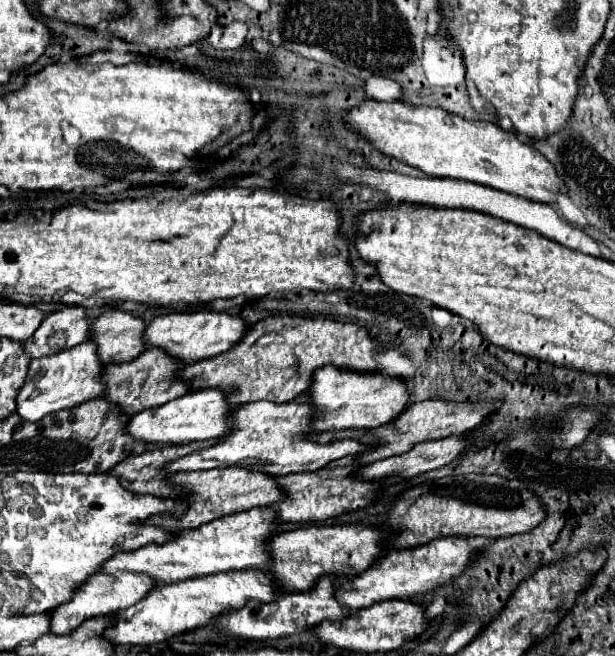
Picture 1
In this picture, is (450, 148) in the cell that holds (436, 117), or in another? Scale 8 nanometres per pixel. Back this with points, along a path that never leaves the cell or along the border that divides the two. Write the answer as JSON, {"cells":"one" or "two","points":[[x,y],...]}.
{"cells":"one","points":[[432,136]]}

